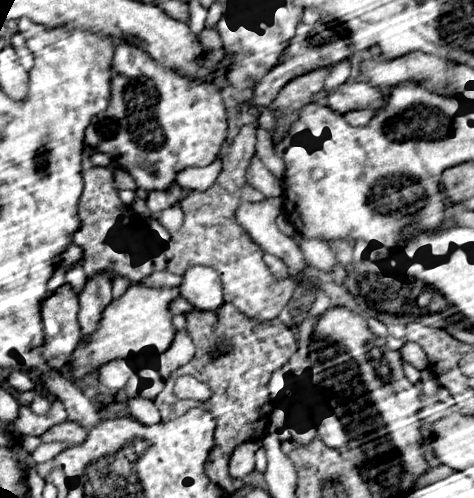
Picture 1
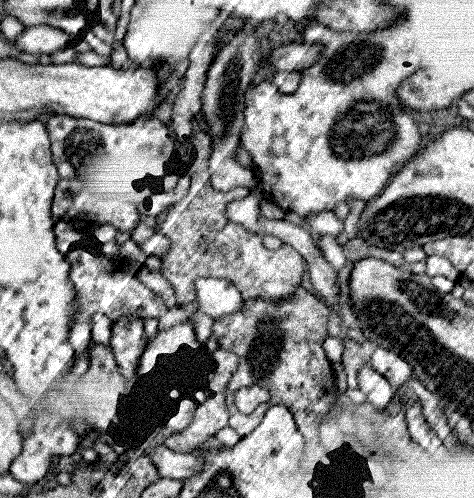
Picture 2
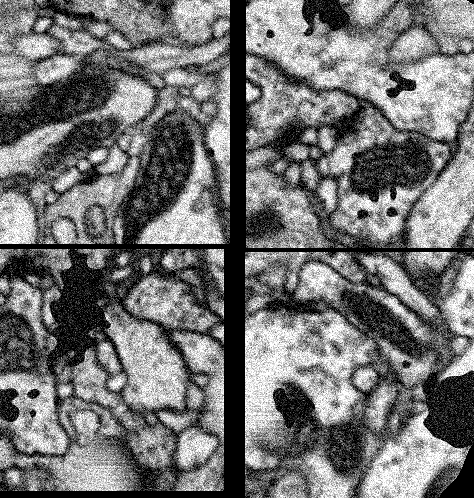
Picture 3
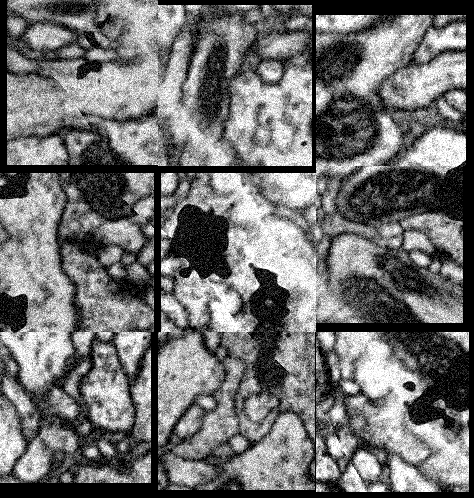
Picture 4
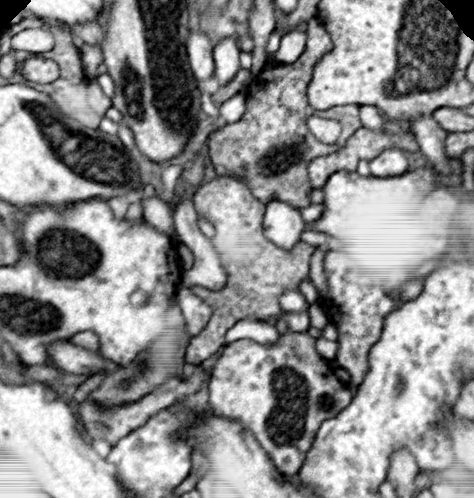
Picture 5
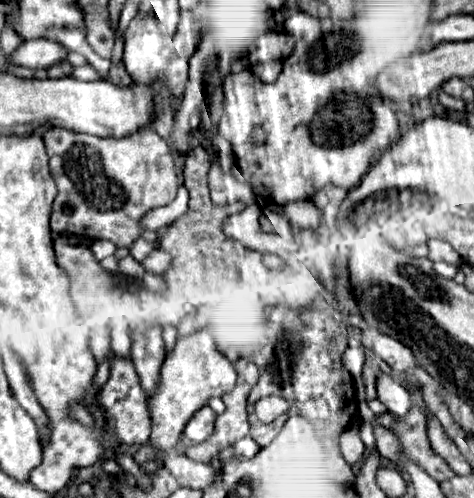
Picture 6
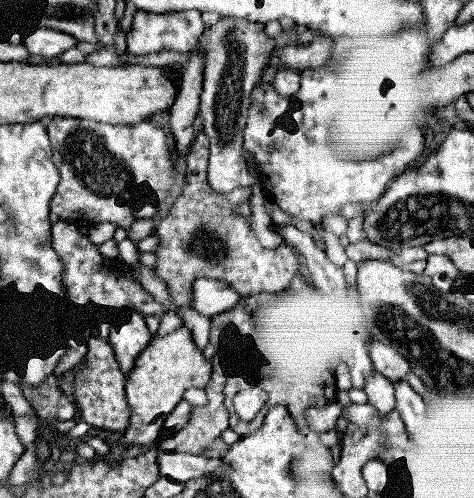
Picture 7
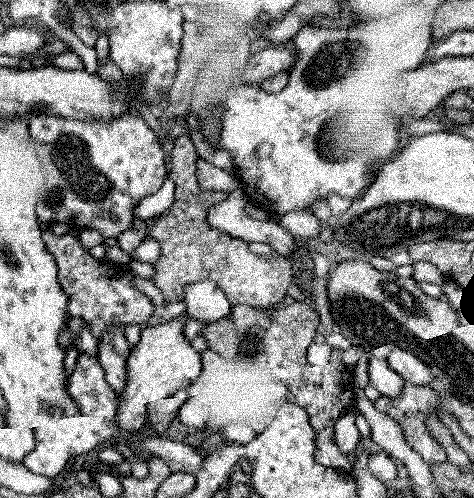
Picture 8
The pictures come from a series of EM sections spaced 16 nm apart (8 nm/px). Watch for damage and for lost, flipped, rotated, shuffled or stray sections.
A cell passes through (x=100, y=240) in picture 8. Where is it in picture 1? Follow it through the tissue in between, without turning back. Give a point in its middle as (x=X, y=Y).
(x=124, y=182)

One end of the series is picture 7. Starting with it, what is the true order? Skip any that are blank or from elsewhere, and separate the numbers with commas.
7, 3, 4, 2, 6, 5, 8, 1

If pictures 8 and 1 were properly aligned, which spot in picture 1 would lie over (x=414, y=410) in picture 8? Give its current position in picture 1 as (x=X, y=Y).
(x=314, y=466)

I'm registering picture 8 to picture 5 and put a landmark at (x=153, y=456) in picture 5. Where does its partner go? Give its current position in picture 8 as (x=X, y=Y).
(x=147, y=41)

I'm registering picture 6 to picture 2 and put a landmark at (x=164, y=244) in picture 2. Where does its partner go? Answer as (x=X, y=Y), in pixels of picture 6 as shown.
(x=162, y=259)

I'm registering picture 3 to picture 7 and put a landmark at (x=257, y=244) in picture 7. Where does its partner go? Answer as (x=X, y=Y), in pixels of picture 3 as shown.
(x=224, y=14)

